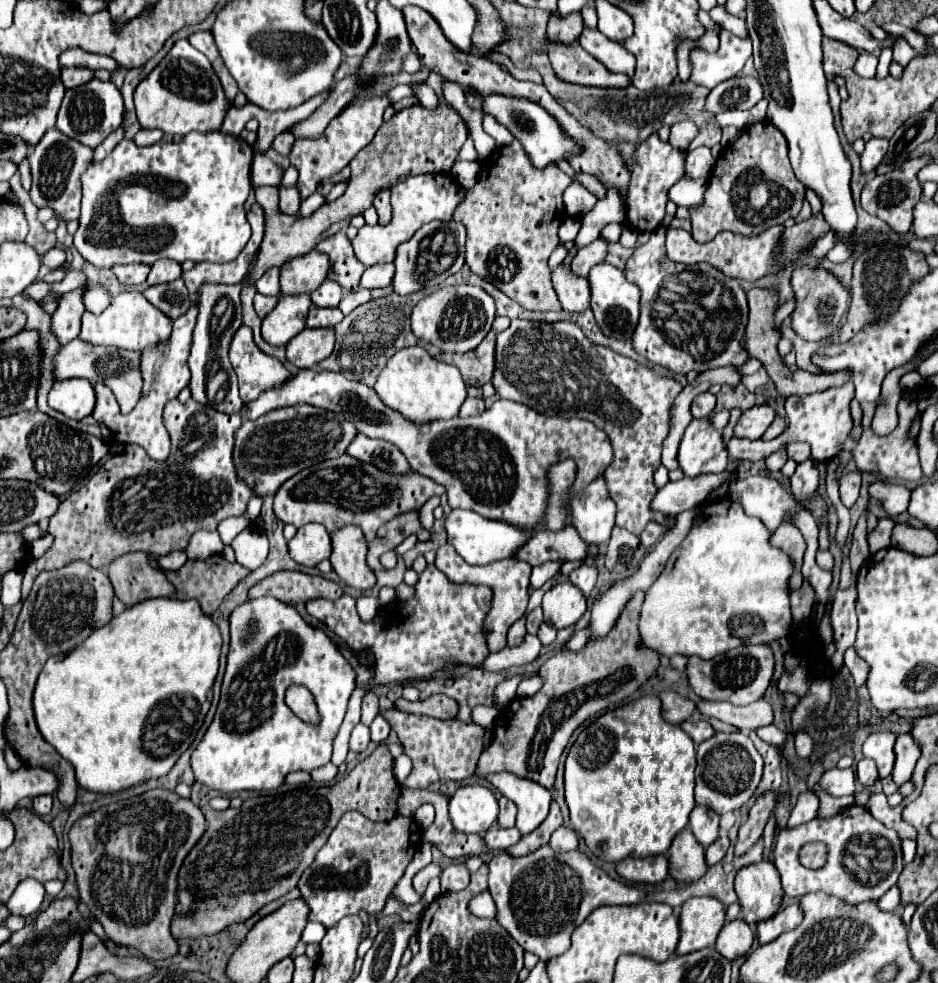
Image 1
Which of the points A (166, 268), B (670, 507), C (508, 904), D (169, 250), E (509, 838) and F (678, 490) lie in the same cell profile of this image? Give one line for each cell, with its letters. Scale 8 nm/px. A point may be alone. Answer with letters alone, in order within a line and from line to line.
A
B F
C
D
E

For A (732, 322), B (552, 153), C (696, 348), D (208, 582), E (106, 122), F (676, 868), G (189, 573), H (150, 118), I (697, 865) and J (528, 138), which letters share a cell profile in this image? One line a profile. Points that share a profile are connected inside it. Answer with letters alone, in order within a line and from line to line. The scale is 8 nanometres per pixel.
A C
B J
D G
E
F I
H

